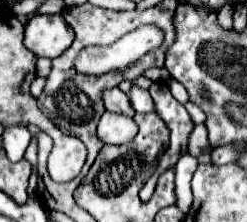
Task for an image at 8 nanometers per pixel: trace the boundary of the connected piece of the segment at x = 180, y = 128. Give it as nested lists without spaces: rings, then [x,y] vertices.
[[[152,83],[150,87],[150,95],[154,99],[154,111],[156,115],[160,115],[160,119],[166,123],[166,127],[170,129],[170,145],[164,151],[164,155],[160,157],[160,163],[156,167],[156,173],[146,181],[146,185],[140,189],[140,199],[148,201],[154,193],[156,181],[158,177],[168,169],[174,167],[176,161],[184,155],[186,145],[188,145],[188,135],[194,129],[194,123],[190,119],[190,115],[186,113],[184,105],[180,105],[172,95],[170,89],[166,87],[166,83]]]

